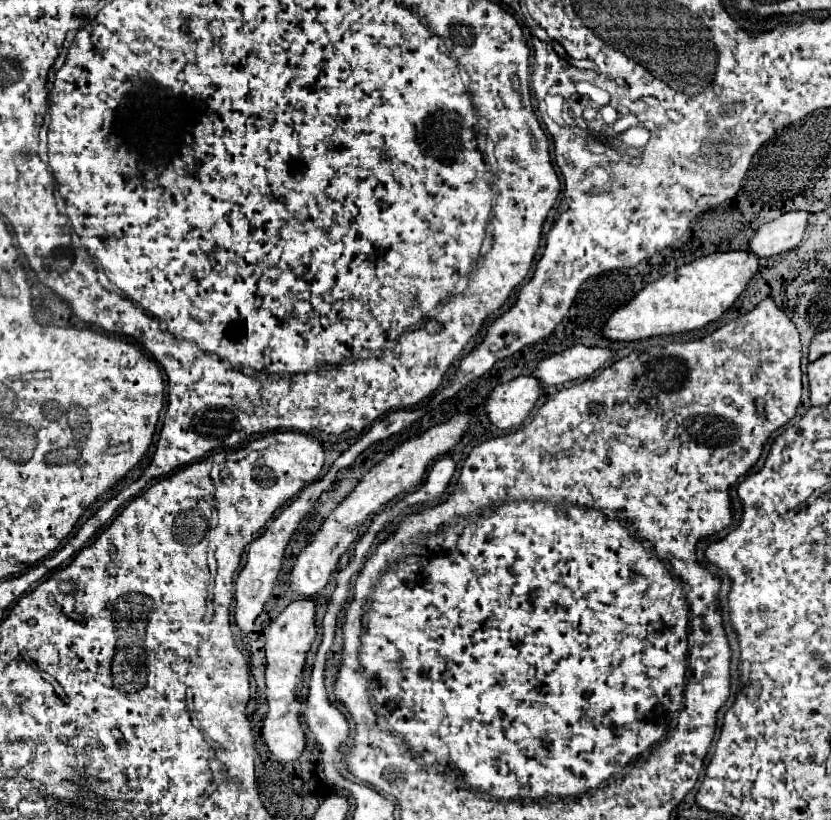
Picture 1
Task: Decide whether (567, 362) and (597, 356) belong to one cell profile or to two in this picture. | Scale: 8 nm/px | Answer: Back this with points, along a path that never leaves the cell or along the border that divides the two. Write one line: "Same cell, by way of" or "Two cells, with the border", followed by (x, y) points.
Same cell, by way of (570, 359)

